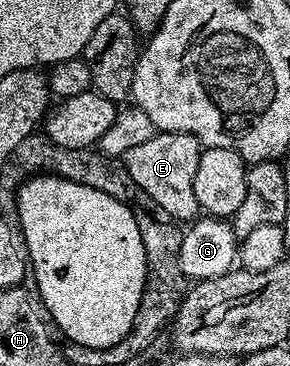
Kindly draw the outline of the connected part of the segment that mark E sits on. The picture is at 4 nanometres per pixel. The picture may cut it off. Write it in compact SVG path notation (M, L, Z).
M157 132L145 144L136 144L122 156L123 167L133 180L159 205L168 219L187 224L200 217L197 196L193 196L193 176L197 176L197 160L201 143L191 134Z

